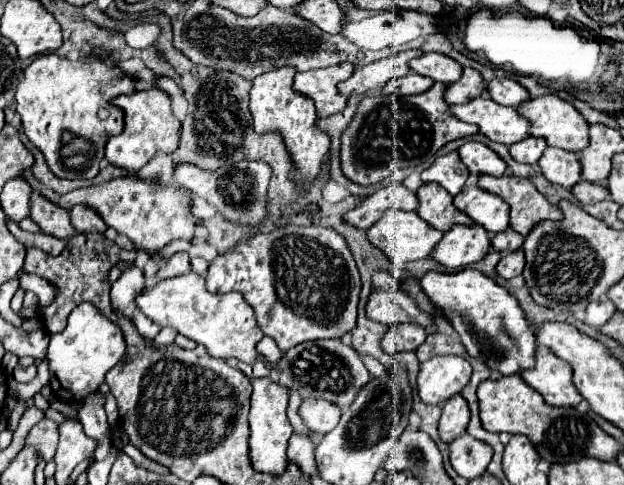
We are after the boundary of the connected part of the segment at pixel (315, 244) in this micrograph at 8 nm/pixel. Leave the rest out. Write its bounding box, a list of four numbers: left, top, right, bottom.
[206,226,362,350]

